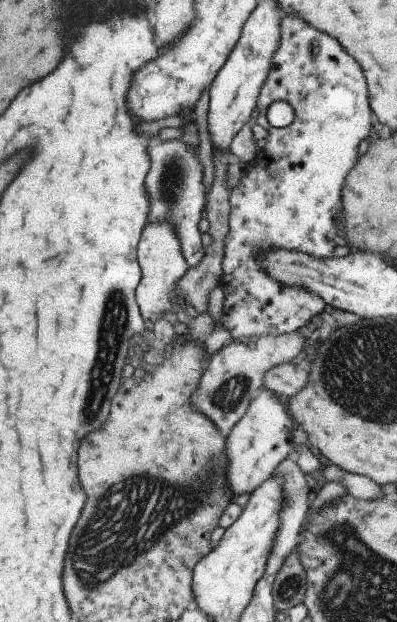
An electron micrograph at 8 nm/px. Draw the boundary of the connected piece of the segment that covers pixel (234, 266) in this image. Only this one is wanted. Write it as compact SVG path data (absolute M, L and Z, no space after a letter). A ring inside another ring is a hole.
M298 16L284 18L280 46L272 58L272 70L260 94L260 112L262 114L258 124L268 132L268 146L256 152L255 159L247 163L248 174L240 180L238 188L231 192L230 232L226 236L221 284L225 294L222 321L230 329L233 339L291 335L328 310L326 302L310 290L284 286L282 282L274 280L264 270L260 256L280 248L304 252L316 258L334 256L334 240L340 230L338 220L344 212L342 190L348 174L360 160L360 144L374 128L368 82L358 60L350 58L350 54L336 38L308 26L308 22ZM276 100L288 100L294 106L296 120L292 126L278 129L268 122L267 112Z

